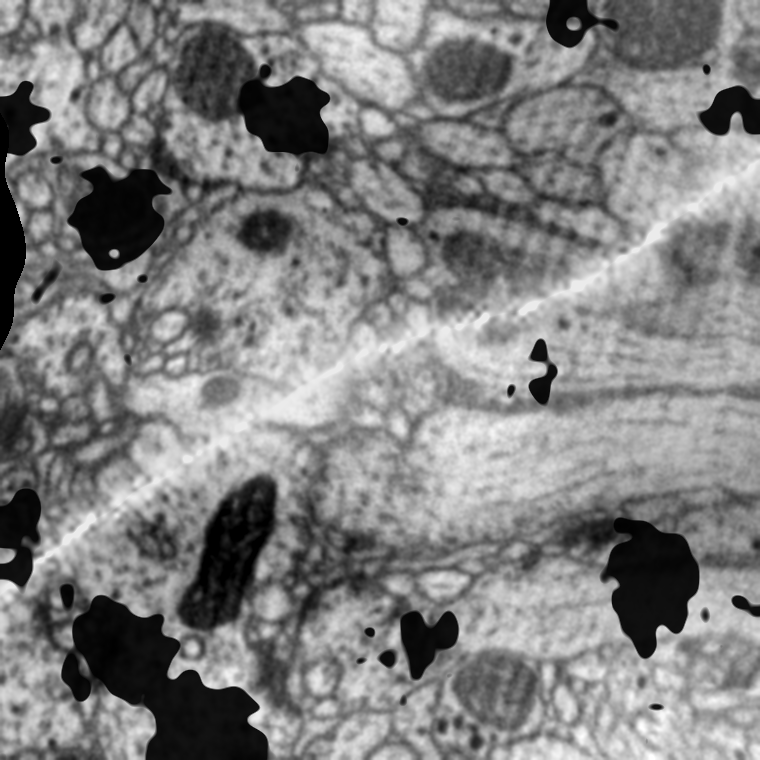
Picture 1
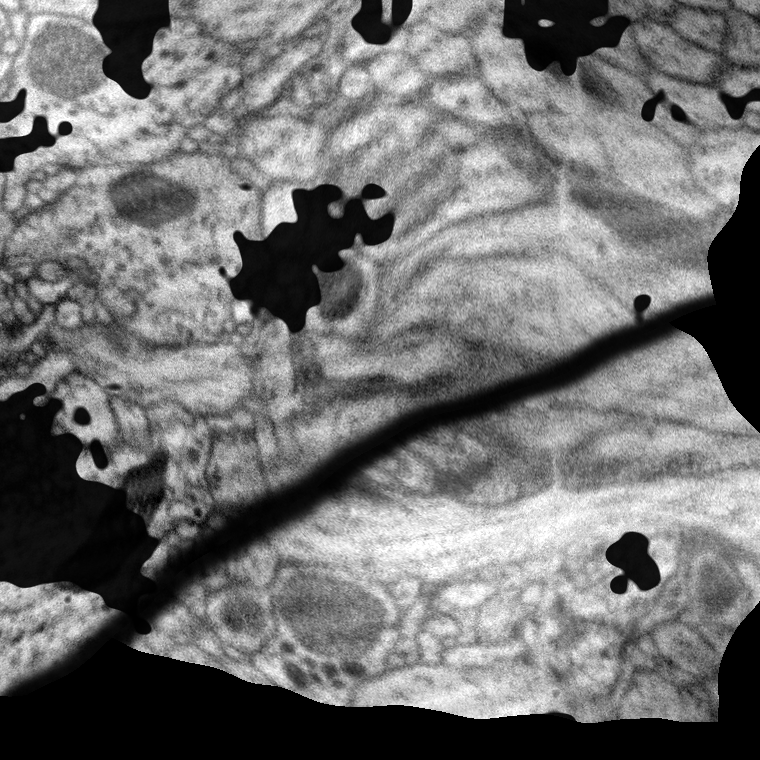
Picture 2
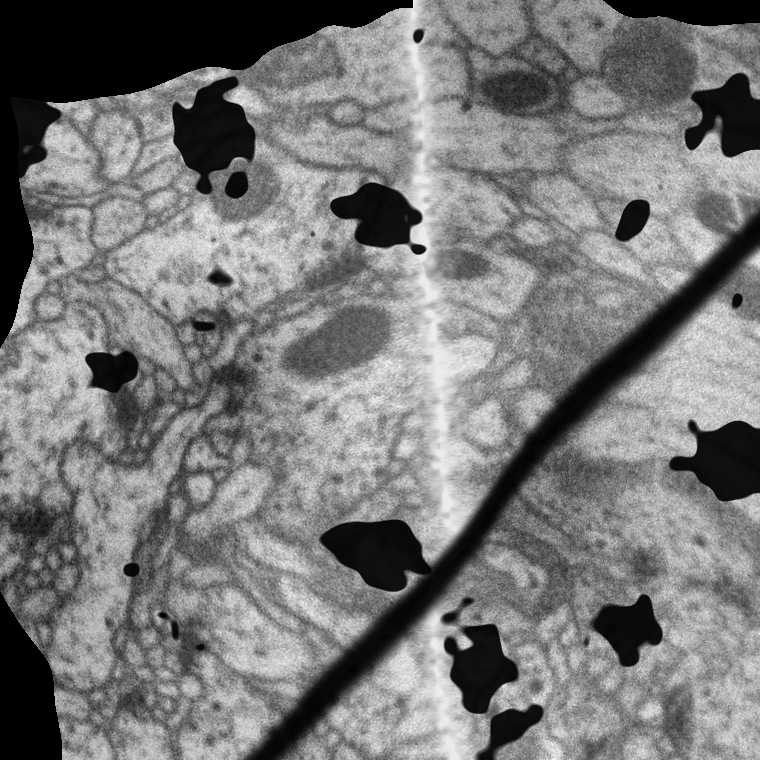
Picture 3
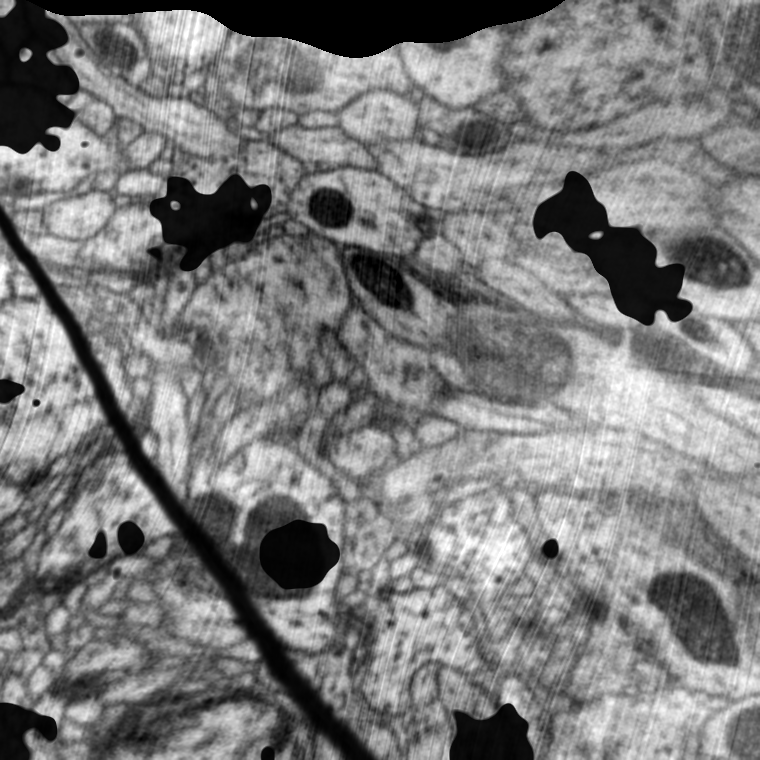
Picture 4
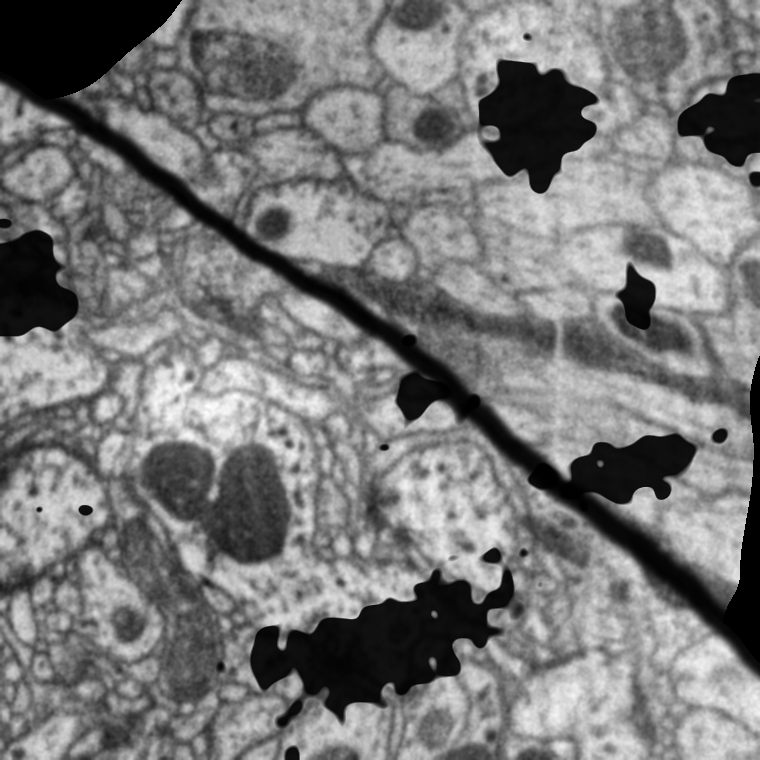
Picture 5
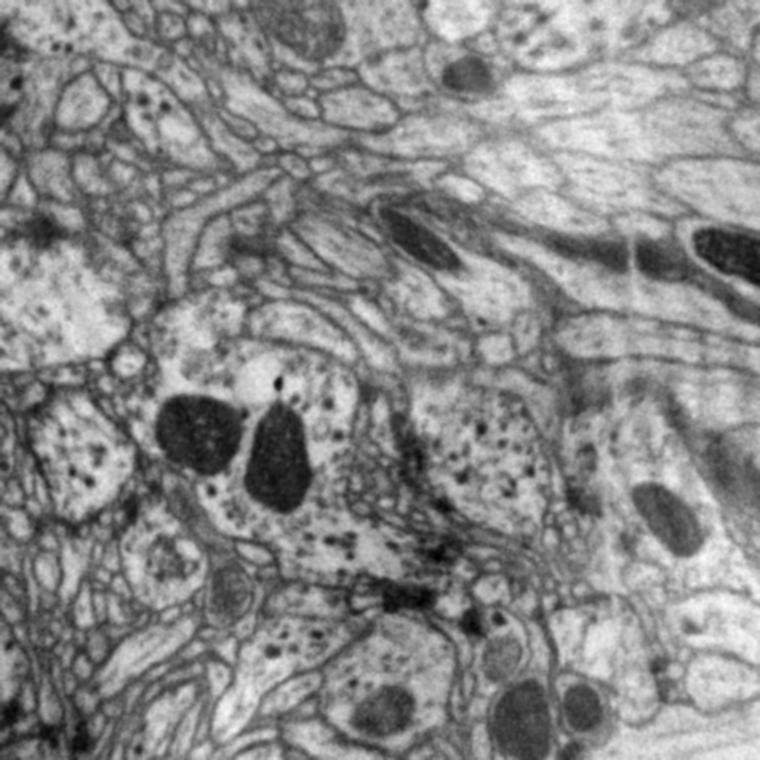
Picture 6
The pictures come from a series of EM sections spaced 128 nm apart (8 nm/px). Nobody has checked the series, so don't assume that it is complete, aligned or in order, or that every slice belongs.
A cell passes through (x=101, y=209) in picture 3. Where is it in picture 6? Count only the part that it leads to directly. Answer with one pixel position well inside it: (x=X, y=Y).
(x=83, y=103)

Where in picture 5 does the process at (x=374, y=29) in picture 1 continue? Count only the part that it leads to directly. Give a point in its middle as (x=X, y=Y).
(x=351, y=120)

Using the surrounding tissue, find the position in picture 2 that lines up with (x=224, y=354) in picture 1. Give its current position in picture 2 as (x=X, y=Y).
(x=107, y=304)

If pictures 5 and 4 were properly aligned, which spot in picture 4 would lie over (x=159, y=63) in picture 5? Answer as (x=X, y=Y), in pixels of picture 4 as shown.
(x=219, y=72)

